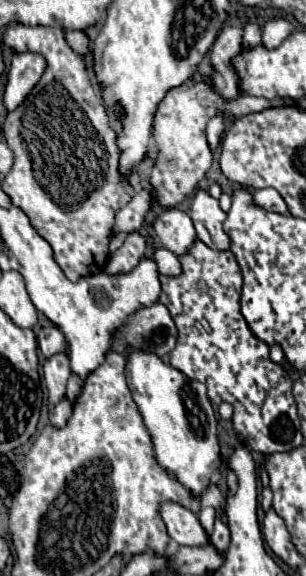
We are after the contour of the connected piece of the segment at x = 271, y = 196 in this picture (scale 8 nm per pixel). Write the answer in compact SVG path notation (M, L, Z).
M263 188L263 190L255 190L253 192L253 204L261 206L269 212L279 212L279 214L289 214L285 200L279 196L277 190L273 188Z

